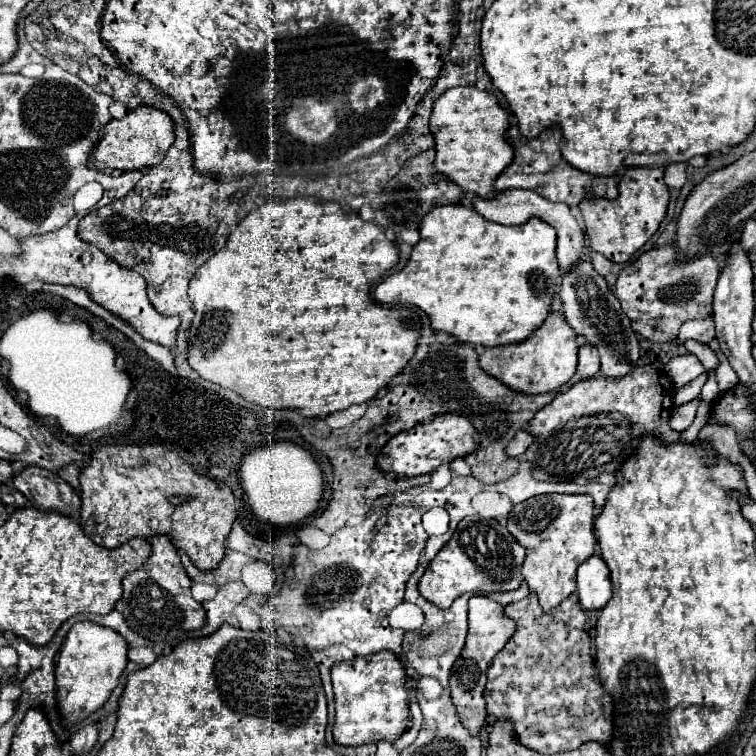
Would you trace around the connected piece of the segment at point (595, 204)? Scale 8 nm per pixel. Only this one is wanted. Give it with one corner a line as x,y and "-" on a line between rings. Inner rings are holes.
662,167
628,169
618,183
618,197
614,201
586,199
580,205
590,249
604,255
612,263
626,263
658,231
668,209
668,199
670,195
664,183

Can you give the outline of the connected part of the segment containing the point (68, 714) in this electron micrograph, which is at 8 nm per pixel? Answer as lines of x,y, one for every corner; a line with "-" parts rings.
90,621
76,623
60,647
54,671
56,701
58,711
62,715
62,725
72,727
84,721
94,711
98,711
118,685
126,663
128,663
128,645
116,631

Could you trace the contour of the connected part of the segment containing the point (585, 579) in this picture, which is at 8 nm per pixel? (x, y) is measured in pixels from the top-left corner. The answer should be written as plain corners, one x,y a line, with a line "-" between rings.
592,555
578,567
578,597
580,605
588,611
602,609
612,597
610,573
602,557

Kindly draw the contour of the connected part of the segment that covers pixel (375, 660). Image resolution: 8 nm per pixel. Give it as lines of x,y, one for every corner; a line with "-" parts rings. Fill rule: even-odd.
380,651
366,657
354,657
332,665
332,685
336,699
334,741
338,745
366,745
378,741
394,743
408,729
408,689
406,669
402,661
390,653

